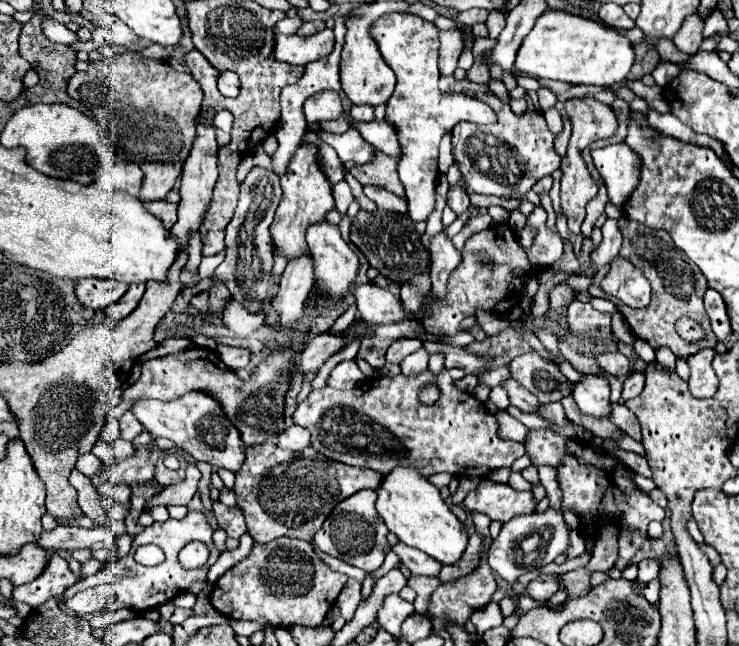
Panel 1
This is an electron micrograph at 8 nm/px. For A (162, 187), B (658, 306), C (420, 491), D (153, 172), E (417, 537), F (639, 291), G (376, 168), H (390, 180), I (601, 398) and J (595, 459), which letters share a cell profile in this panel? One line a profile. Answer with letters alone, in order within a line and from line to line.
A D
B
C E
F
G H
I
J

